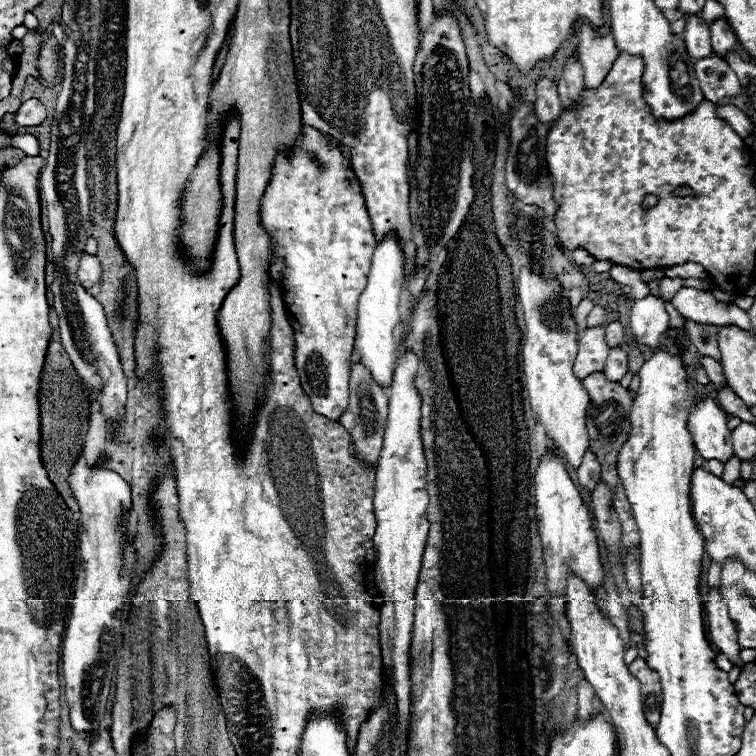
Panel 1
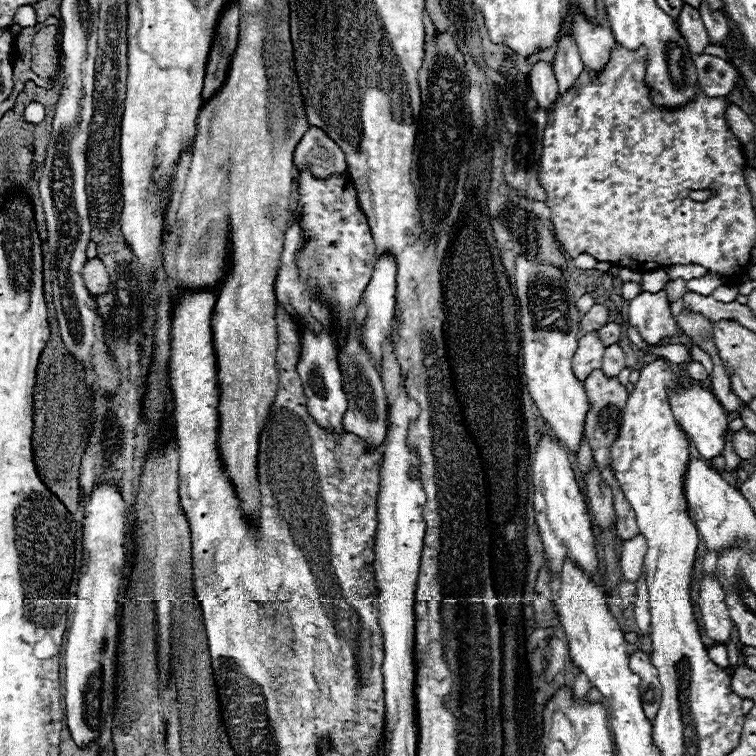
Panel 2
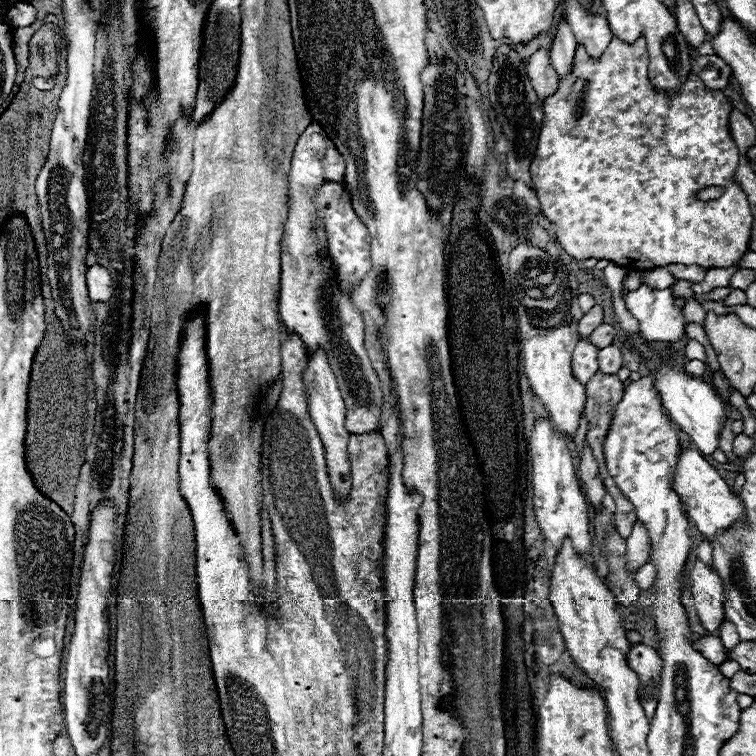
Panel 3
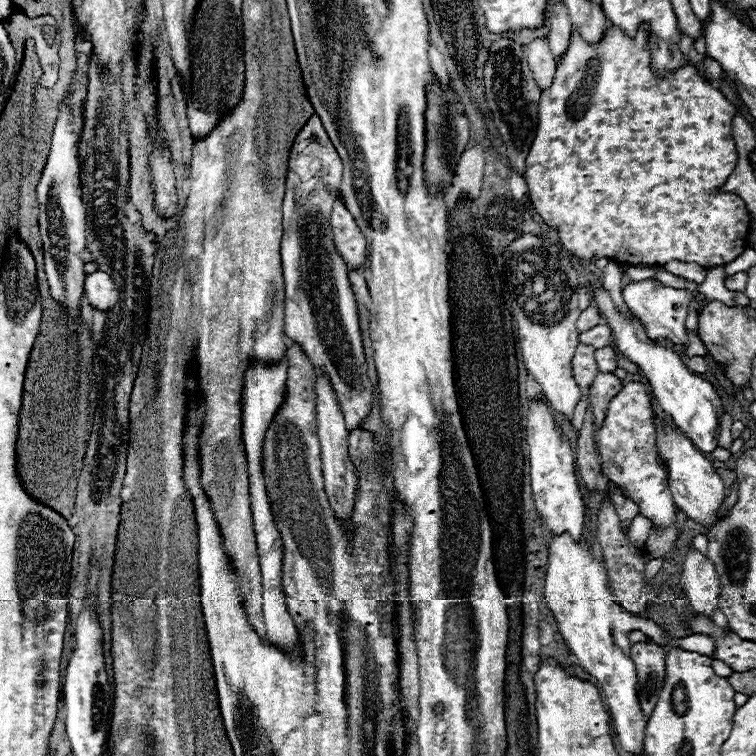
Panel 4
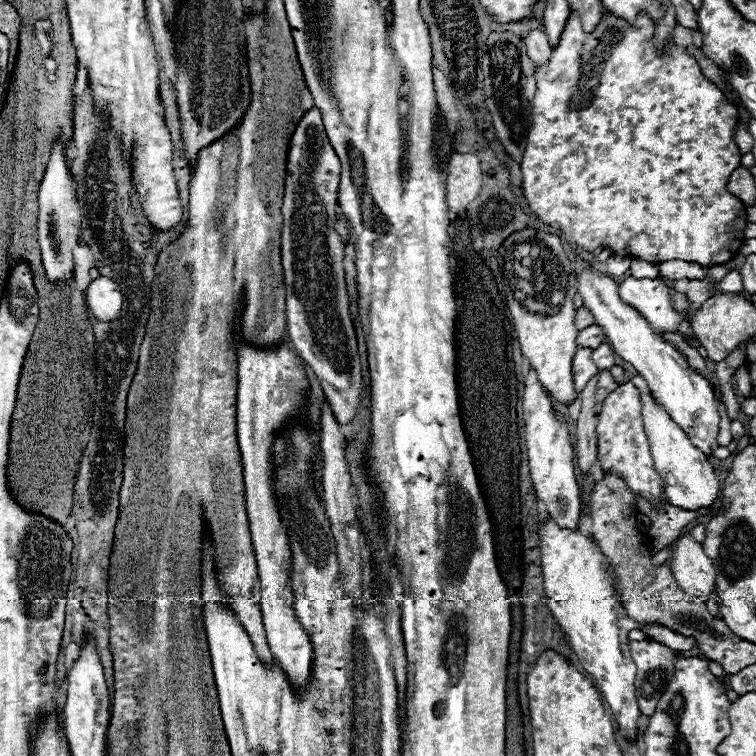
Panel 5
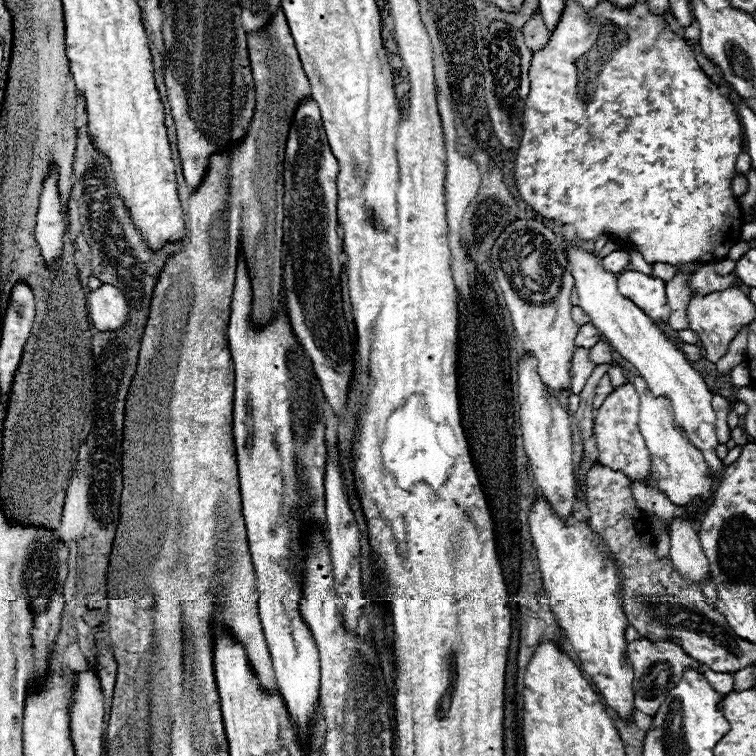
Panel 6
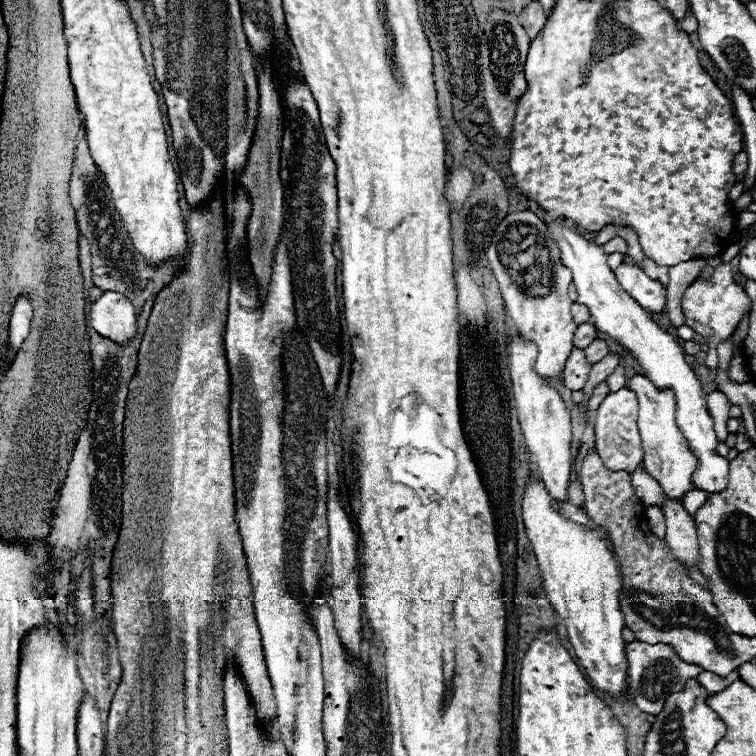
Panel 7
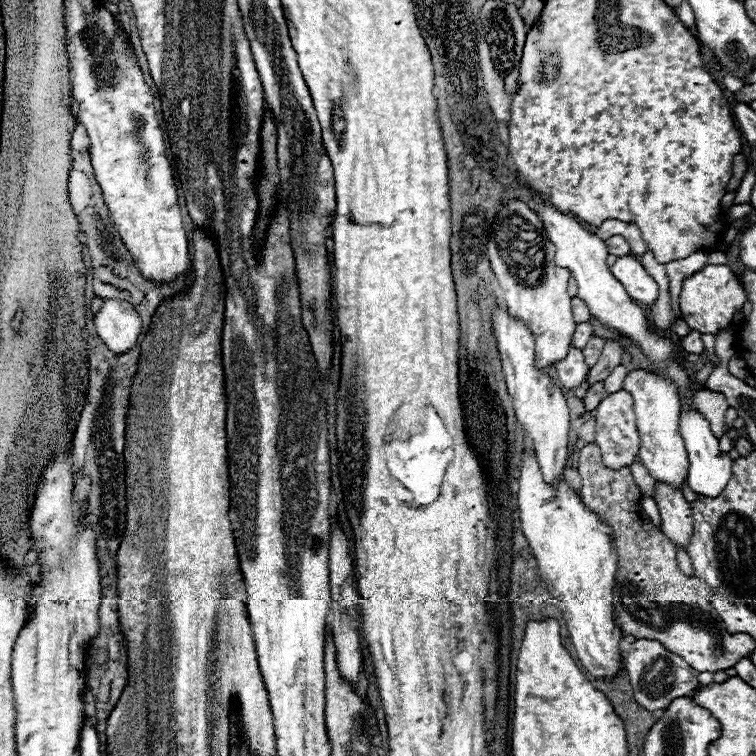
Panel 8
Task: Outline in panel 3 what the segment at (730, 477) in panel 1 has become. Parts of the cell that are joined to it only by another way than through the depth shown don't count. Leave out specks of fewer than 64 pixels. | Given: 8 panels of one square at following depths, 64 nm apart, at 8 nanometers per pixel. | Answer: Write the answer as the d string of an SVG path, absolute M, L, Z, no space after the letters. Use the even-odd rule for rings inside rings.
M726 418L724 428L722 428L722 432L720 432L720 450L722 450L722 452L726 452L728 460L734 460L734 458L736 458L736 454L732 452L732 442L734 442L734 434L732 434L732 430L730 430L732 422L734 422L734 420Z

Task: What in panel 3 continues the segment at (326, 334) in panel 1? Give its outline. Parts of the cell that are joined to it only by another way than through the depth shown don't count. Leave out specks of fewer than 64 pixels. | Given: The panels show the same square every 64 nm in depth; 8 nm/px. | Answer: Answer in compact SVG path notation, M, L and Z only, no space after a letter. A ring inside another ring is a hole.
M326 182L320 190L314 192L312 202L316 204L318 214L324 218L324 226L326 226L326 234L328 234L328 254L330 254L332 262L336 264L336 272L342 280L342 288L346 292L352 292L354 282L362 280L370 270L370 236L368 236L368 230L364 228L364 224L354 214L352 204L350 204L350 196L344 188L344 182L340 182L340 184ZM318 350L316 356L310 356L310 364L308 370L304 374L304 384L308 390L308 398L310 398L310 416L312 422L316 424L316 430L320 434L320 440L324 444L326 450L326 466L328 466L328 478L330 478L330 486L334 490L334 496L338 502L346 500L350 494L350 486L352 486L352 472L350 472L350 462L348 462L348 452L346 452L346 444L348 444L348 430L344 428L344 416L346 416L346 406L344 400L340 396L338 384L336 384L336 376L330 370L328 358L324 354L324 350Z

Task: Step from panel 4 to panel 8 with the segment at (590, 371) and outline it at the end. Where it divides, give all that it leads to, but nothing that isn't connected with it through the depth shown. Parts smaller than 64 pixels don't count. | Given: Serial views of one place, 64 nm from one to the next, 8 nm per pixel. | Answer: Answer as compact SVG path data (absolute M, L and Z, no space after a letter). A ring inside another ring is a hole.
M570 348L566 358L562 358L560 362L554 364L554 372L556 372L556 376L564 388L568 388L568 390L578 388L588 376L588 366L584 362L582 350Z

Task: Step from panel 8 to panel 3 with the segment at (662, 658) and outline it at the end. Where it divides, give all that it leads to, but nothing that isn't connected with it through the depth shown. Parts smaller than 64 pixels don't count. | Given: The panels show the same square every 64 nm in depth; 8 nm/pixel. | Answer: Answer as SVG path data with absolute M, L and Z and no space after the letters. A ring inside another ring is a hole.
M636 644L628 652L628 662L630 668L638 674L640 678L640 688L638 696L642 702L642 708L646 712L646 718L652 720L658 704L658 694L660 694L660 680L662 680L662 658L658 650L646 644Z

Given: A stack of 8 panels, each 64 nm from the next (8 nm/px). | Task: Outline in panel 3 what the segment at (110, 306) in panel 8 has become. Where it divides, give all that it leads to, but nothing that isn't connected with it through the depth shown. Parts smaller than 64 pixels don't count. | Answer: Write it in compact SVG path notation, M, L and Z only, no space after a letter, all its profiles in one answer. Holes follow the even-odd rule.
M98 264L86 270L86 288L88 288L88 298L92 302L108 302L114 294L108 270L104 270Z

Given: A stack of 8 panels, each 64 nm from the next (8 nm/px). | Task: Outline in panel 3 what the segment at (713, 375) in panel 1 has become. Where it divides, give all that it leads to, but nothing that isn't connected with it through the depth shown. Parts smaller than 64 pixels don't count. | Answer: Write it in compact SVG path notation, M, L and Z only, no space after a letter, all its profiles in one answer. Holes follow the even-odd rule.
M690 340L688 344L686 344L686 358L688 360L702 360L702 362L708 362L706 360L706 350L704 350L704 346L700 344L700 342L696 342L696 340Z

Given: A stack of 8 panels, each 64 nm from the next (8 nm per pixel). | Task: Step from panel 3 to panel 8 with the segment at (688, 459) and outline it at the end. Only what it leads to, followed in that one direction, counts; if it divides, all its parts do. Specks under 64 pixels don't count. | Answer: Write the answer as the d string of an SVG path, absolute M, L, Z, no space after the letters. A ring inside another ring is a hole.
M632 370L626 374L622 388L632 394L634 410L636 410L636 430L640 436L638 458L648 468L650 476L656 480L670 482L682 488L682 482L688 474L688 454L684 448L682 432L680 432L680 396L678 388L670 378L662 378L660 374L648 370Z

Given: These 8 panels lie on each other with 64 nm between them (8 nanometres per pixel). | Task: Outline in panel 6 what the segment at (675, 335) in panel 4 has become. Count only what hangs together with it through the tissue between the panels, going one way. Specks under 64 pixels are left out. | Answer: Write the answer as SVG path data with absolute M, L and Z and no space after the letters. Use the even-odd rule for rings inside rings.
M624 270L618 274L618 290L640 306L654 322L668 320L670 306L666 300L666 284L660 278L650 278L636 270Z

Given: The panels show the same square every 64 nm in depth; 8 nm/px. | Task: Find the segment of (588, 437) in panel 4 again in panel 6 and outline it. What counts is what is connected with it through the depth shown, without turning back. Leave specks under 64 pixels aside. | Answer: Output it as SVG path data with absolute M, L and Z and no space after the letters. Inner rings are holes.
M608 362L608 364L602 364L602 366L596 366L584 386L584 390L580 392L582 396L582 402L580 402L580 408L576 410L576 420L578 420L578 426L580 426L580 432L582 432L582 438L586 440L588 436L592 436L592 426L594 426L594 408L592 408L592 398L594 398L594 390L600 382L600 378L604 374L608 374L608 370L614 366L614 362Z

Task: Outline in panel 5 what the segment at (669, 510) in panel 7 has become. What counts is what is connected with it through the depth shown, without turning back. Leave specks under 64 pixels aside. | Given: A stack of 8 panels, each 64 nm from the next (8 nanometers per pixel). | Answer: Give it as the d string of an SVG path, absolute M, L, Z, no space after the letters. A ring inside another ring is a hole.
M690 532L674 542L672 572L678 586L686 590L692 598L706 600L714 592L714 564L704 554L702 544L698 544Z

